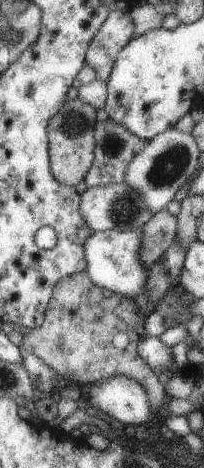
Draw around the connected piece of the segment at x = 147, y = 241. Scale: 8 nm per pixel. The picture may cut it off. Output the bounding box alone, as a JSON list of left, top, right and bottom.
[138,208,178,270]

